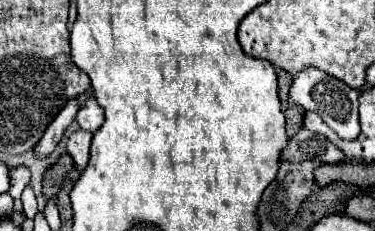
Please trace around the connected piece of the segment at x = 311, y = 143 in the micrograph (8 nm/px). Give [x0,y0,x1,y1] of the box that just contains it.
[280,128,344,164]

